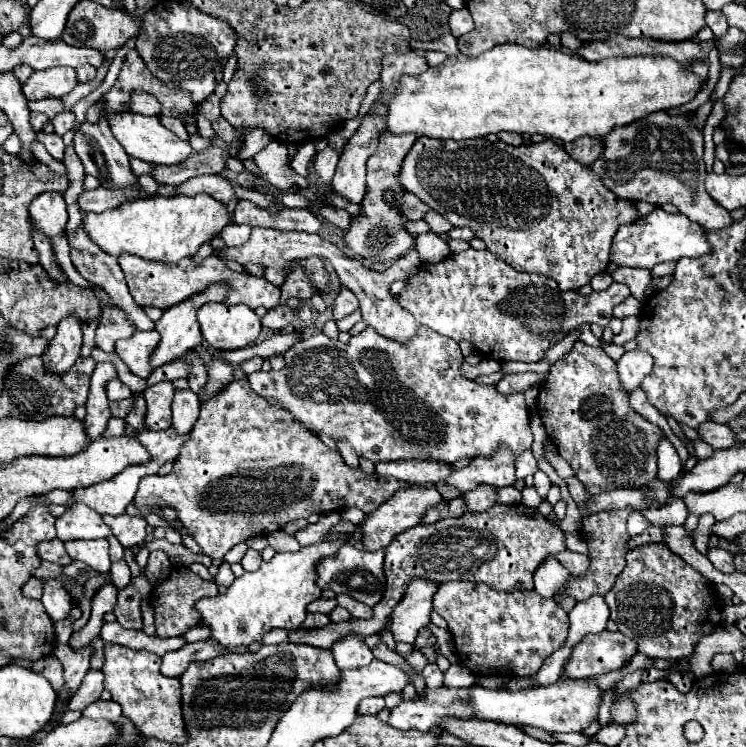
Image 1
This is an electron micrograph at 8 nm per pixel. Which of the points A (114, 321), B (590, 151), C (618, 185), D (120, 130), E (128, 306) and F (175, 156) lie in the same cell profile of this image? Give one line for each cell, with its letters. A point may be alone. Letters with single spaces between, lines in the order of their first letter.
A
B
C
D F
E

